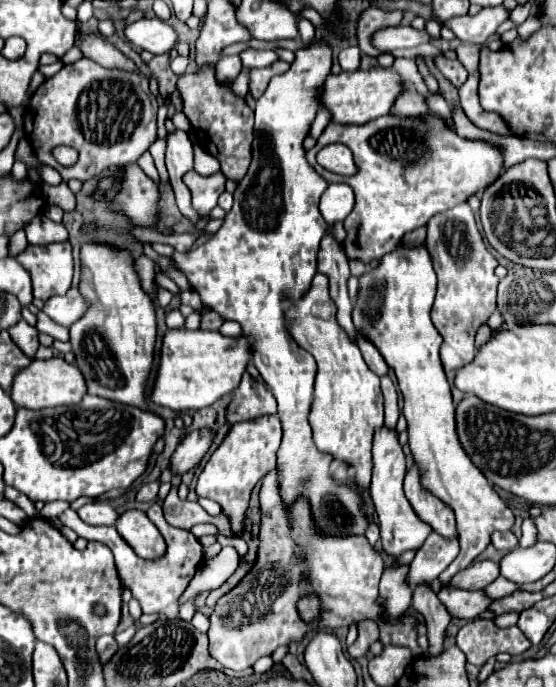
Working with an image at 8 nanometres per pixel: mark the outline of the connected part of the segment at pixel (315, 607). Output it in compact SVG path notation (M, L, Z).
M308 595L304 597L300 603L298 603L298 609L300 609L300 615L304 617L304 621L312 621L318 617L318 611L320 611L320 601L316 595Z

